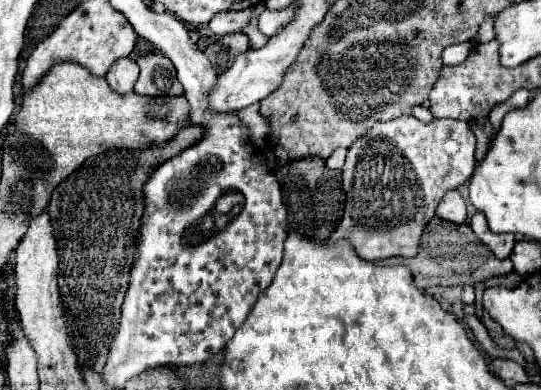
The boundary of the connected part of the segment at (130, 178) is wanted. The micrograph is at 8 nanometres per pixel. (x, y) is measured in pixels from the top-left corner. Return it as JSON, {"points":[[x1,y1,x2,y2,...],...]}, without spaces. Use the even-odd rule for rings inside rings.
{"points":[[186,125,164,145,148,149,110,149,88,159,52,193,48,211,54,221,54,235,60,257,60,293,68,309,78,317,84,329,84,345,76,351,78,367,94,367,98,373,108,355,108,341,116,335,120,307,128,289,128,275,136,255,136,241,144,213,144,185,154,171,170,157,180,155,196,145,204,135,204,127],[94,357,94,359,92,359]]}

